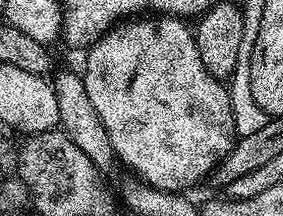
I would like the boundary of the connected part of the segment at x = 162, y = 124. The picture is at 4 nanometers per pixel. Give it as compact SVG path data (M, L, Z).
M144 17L139 21L121 22L119 25L113 26L111 31L107 31L97 43L93 43L91 47L87 48L88 60L85 61L84 68L82 68L86 94L90 96L94 110L98 112L98 117L110 137L110 145L116 150L117 158L122 163L124 161L131 172L146 180L154 189L175 191L177 193L187 192L189 190L187 187L192 187L195 183L203 184L211 175L212 170L228 156L228 150L231 149L234 142L229 88L221 80L213 77L206 69L206 65L202 65L202 57L196 48L196 36L193 28L191 26L187 27L184 23L187 22L180 17Z

